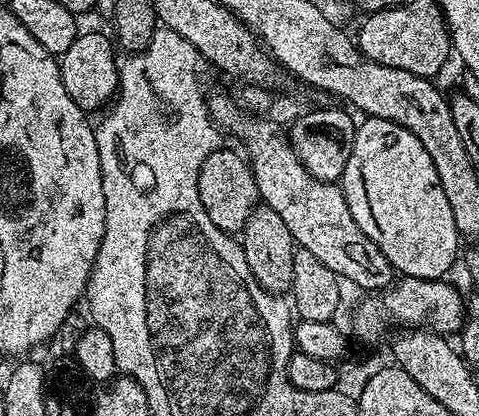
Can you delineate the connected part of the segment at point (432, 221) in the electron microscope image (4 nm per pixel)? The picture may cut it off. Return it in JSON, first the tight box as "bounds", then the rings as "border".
{"bounds":[341,117,461,279],"border":[[[367,117],[363,122],[360,120],[349,163],[345,163],[341,188],[349,203],[349,211],[353,211],[353,219],[357,219],[357,227],[361,227],[361,231],[365,231],[365,235],[369,235],[373,243],[377,243],[385,259],[389,259],[392,269],[403,277],[439,279],[447,275],[459,253],[461,238],[457,223],[453,223],[453,211],[449,207],[449,199],[445,199],[445,187],[441,187],[437,167],[433,167],[429,151],[421,147],[421,139],[417,139],[413,131],[389,119]]]}

